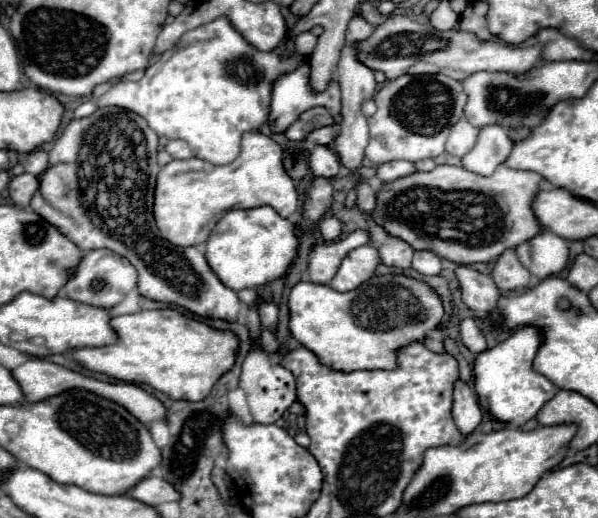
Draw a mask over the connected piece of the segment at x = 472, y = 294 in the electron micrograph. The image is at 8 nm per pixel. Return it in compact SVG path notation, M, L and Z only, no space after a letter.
M459 264L455 268L455 276L461 286L461 298L463 302L479 316L485 318L495 308L495 302L499 298L499 288L495 282L491 282L489 274L483 274L479 270L473 270L471 266Z

